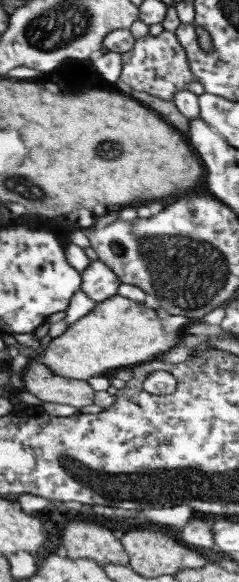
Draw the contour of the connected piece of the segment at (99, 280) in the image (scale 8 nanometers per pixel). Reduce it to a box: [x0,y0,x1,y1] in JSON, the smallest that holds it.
[80,259,120,303]

